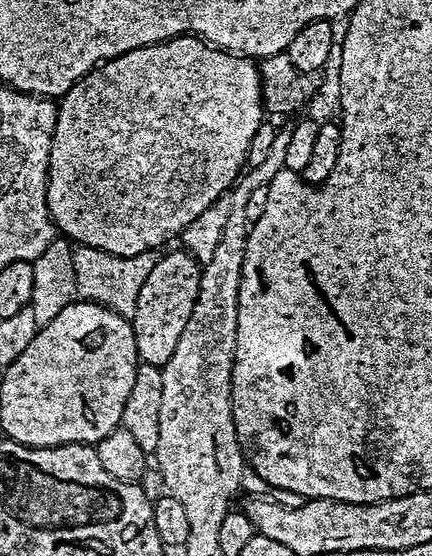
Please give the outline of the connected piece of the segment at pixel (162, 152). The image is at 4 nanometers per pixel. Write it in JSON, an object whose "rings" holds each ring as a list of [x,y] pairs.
{"rings":[[[191,34],[188,36],[173,36],[170,40],[165,40],[159,44],[149,44],[143,48],[136,50],[128,50],[124,54],[120,54],[116,58],[106,60],[104,63],[97,65],[82,80],[77,80],[72,87],[61,97],[60,103],[57,105],[58,117],[56,118],[56,126],[54,127],[54,137],[50,139],[50,166],[46,170],[46,206],[50,211],[50,218],[54,222],[54,227],[59,233],[62,232],[66,236],[71,236],[75,241],[75,245],[86,245],[96,250],[104,251],[108,255],[114,256],[130,256],[136,254],[144,254],[150,249],[161,249],[161,244],[166,244],[170,239],[181,237],[183,230],[188,226],[188,222],[199,215],[204,214],[204,210],[208,210],[208,206],[219,203],[227,195],[231,189],[231,185],[238,179],[246,164],[246,155],[248,154],[248,146],[250,139],[256,134],[256,130],[264,123],[264,109],[261,94],[261,80],[259,77],[259,65],[253,59],[245,56],[234,56],[230,52],[222,52],[218,48],[212,48],[204,40],[199,40],[197,36]]]}

